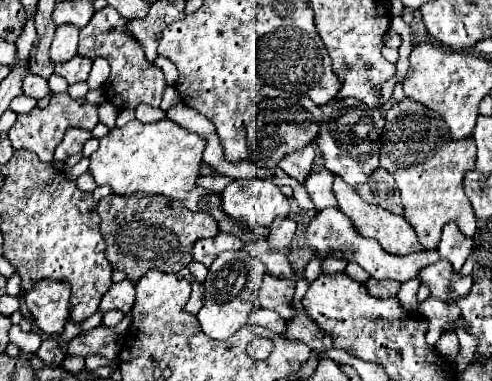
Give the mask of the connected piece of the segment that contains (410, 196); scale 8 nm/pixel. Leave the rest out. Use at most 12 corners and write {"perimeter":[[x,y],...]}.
{"perimeter":[[402,99],[384,115],[380,167],[424,249],[466,237],[476,145]]}

